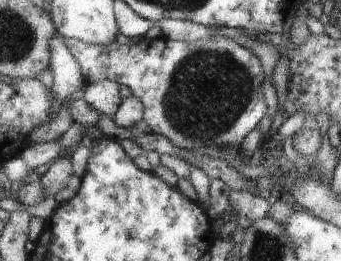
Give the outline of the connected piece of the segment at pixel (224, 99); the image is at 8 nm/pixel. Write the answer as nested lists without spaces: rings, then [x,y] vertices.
[[[163,36],[150,39],[147,41],[145,37],[140,37],[137,42],[129,42],[125,45],[120,45],[117,42],[113,45],[93,45],[85,43],[81,40],[74,40],[71,38],[65,39],[66,47],[71,51],[71,54],[79,63],[83,77],[87,83],[95,83],[96,81],[115,81],[119,85],[125,85],[129,87],[129,91],[133,93],[139,101],[143,104],[143,120],[151,128],[153,133],[159,135],[159,137],[167,137],[173,145],[177,145],[179,149],[185,149],[185,151],[201,151],[210,152],[212,154],[220,155],[220,153],[236,153],[243,142],[243,139],[259,125],[259,121],[263,120],[265,113],[267,113],[267,101],[265,101],[265,95],[263,95],[263,79],[265,79],[265,73],[263,73],[263,65],[261,61],[254,55],[253,52],[245,47],[239,45],[233,41],[233,39],[227,36],[213,36],[203,37],[199,41],[182,42],[164,38]]]

